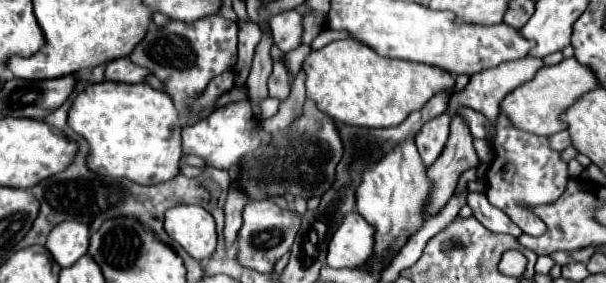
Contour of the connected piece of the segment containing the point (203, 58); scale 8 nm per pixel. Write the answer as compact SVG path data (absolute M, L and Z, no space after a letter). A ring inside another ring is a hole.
M206 16L192 24L170 20L164 28L150 26L144 40L130 54L132 62L146 66L154 76L158 76L166 92L172 96L180 116L186 114L188 102L194 100L210 82L210 78L234 68L236 64L236 44L238 44L238 24L222 16Z

